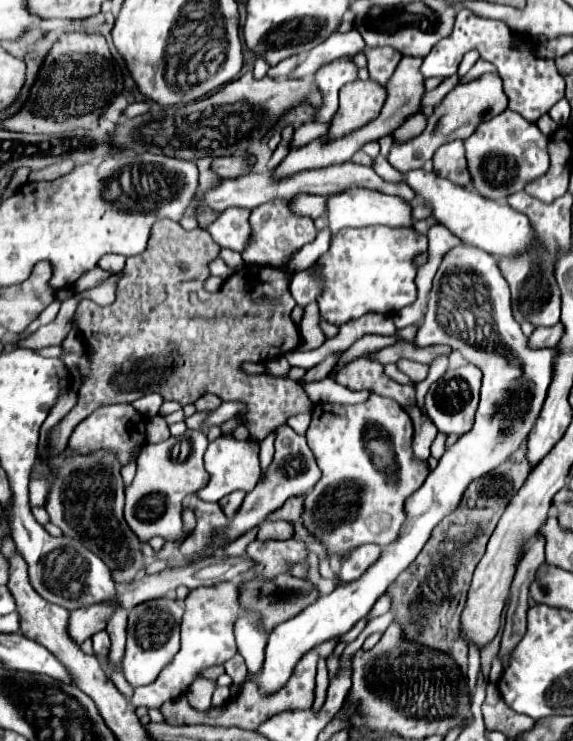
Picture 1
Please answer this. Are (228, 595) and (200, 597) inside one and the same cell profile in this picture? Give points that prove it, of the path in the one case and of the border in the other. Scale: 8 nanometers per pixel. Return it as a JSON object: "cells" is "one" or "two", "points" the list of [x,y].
{"cells":"one","points":[[214,593]]}

